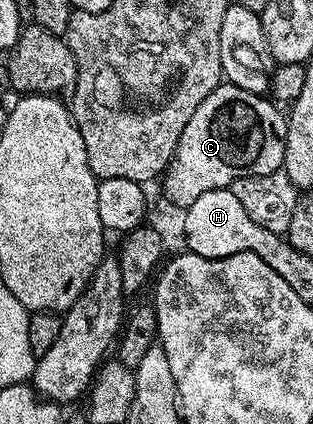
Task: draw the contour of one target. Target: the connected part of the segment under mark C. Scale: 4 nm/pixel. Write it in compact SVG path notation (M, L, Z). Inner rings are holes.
M223 81L221 86L204 96L200 108L192 112L192 120L184 124L184 132L180 132L176 152L164 171L166 180L162 188L166 192L167 200L175 202L179 208L185 208L199 199L204 192L229 188L241 177L268 176L282 168L286 147L286 114L277 109L279 107L269 97L236 88L227 81Z

